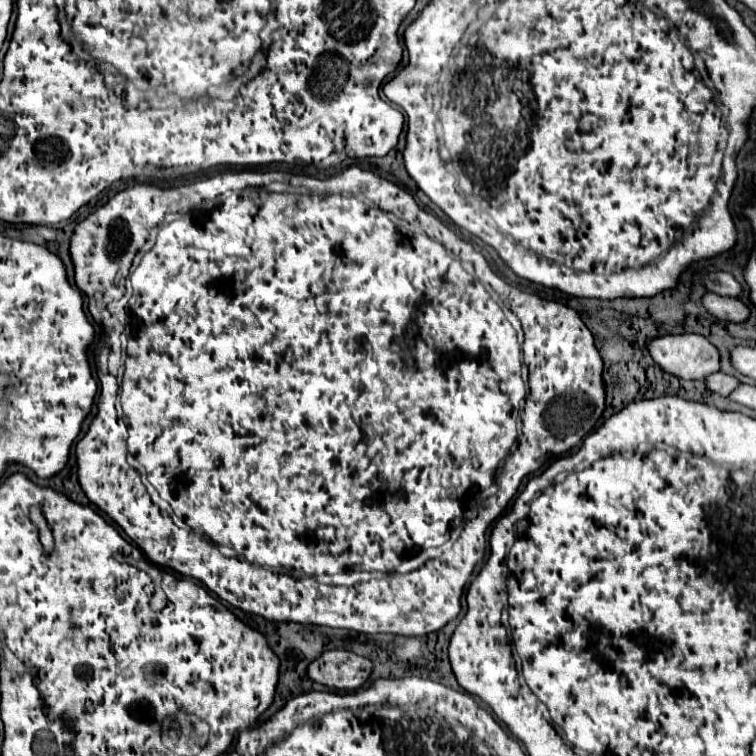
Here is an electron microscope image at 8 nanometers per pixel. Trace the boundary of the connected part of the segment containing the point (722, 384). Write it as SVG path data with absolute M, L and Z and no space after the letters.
M717 372L717 374L709 374L709 378L705 378L705 386L707 390L711 392L717 392L721 396L729 396L731 390L737 388L737 380L733 376L727 376L723 372Z

